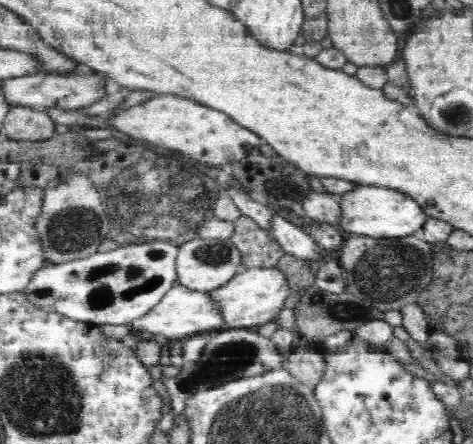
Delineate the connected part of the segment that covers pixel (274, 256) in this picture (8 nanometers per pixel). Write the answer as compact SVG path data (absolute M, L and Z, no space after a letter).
M242 215L235 220L231 241L242 251L242 268L275 266L286 253L280 243L253 218Z

